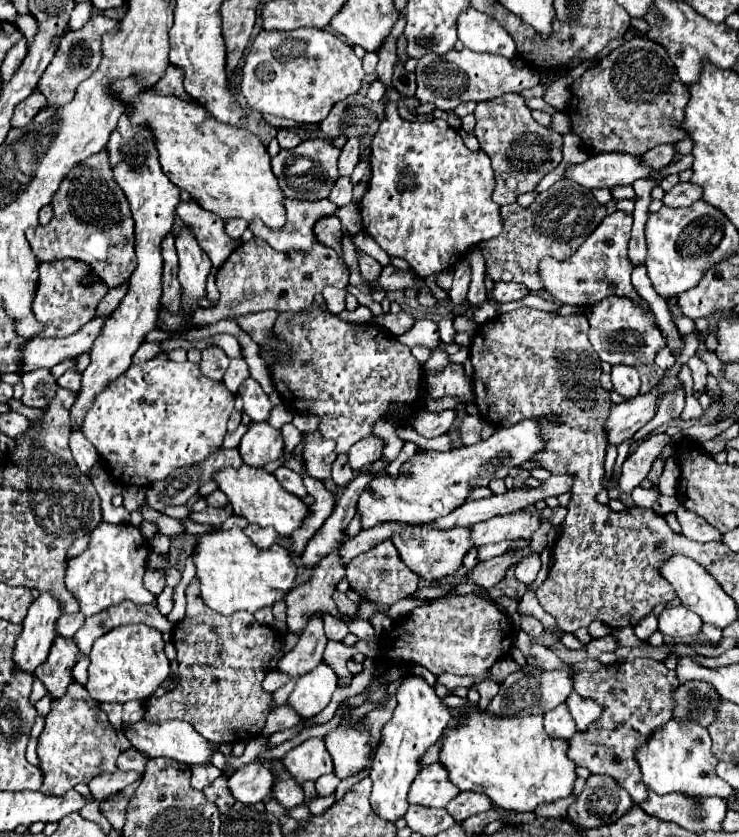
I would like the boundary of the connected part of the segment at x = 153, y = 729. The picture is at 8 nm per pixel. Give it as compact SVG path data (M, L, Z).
M139 720L135 724L123 724L123 734L131 742L131 746L135 750L139 750L141 754L145 754L147 758L165 756L165 758L173 758L177 762L193 766L193 764L209 762L211 754L215 752L213 748L209 748L209 742L203 740L201 734L195 734L193 726L187 724L187 722L159 722L159 724L151 724L151 722Z

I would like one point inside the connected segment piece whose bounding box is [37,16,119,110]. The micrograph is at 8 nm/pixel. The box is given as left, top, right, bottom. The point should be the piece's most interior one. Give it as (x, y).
(79, 52)

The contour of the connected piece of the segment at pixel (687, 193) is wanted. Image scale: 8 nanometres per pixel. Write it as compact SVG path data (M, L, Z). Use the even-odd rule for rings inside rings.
M679 182L671 192L663 196L663 204L669 208L685 208L691 206L691 202L697 202L701 198L703 190L691 182Z

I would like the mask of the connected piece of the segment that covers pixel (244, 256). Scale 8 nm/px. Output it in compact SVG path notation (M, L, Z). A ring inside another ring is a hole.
M253 238L249 242L239 244L233 254L227 258L227 262L217 272L217 286L221 292L219 304L209 310L199 310L195 318L207 324L215 324L227 316L241 316L261 310L275 310L275 312L301 312L313 304L313 298L321 294L325 286L335 288L347 288L349 284L349 272L343 260L327 246L321 246L319 242L313 244L311 252L303 250L291 250L291 252L277 252L261 238Z

